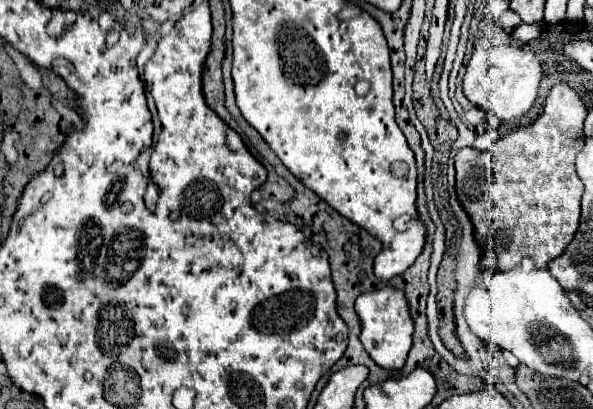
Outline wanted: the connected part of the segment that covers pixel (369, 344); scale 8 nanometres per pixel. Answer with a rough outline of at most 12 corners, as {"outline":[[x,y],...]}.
{"outline":[[402,289],[356,299],[360,341],[384,369],[402,369],[414,321]]}

